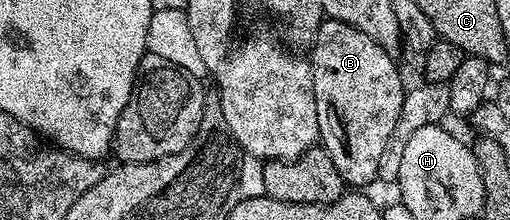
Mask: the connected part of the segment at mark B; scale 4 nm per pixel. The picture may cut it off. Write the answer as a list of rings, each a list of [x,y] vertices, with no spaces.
[[[324,19],[319,24],[315,36],[315,44],[310,46],[309,60],[313,71],[313,91],[317,103],[317,127],[322,148],[327,150],[337,171],[344,182],[351,187],[367,187],[379,176],[381,155],[385,152],[385,143],[389,143],[389,135],[393,135],[393,127],[397,127],[397,119],[401,115],[401,103],[405,92],[403,77],[399,74],[396,58],[390,57],[384,49],[365,31],[357,31],[344,21]]]

